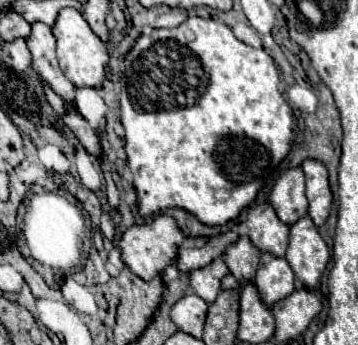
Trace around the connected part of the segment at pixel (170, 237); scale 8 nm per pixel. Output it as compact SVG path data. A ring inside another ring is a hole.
M160 215L150 225L146 225L146 223L132 225L130 229L126 229L118 241L118 247L120 247L120 257L128 265L128 269L134 275L138 275L140 279L148 281L148 279L154 279L156 275L160 275L168 265L174 263L176 249L182 241L184 241L184 235L178 229L176 221L166 217L166 215Z

